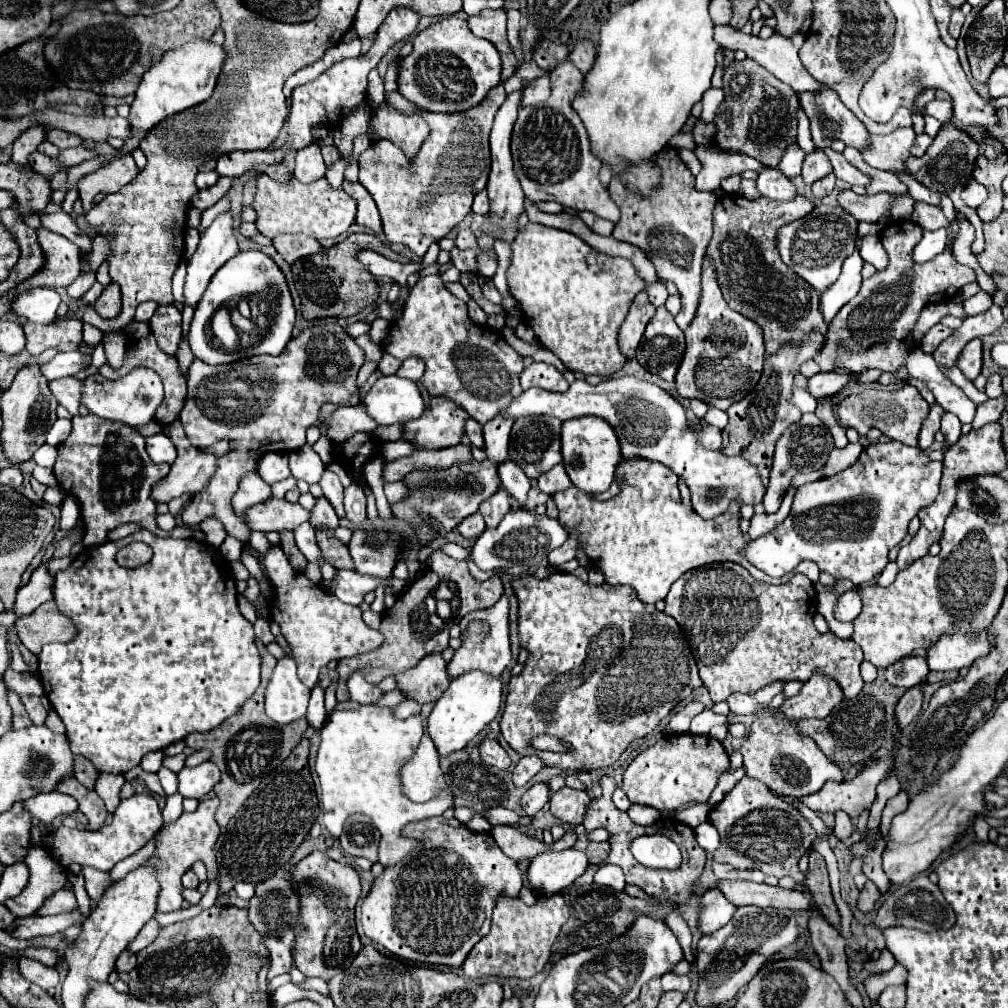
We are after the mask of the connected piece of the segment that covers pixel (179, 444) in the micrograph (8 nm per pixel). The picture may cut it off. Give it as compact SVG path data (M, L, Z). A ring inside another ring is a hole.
M179 419L173 421L171 425L163 427L163 433L173 441L173 445L177 447L177 453L179 453L179 455L177 455L175 463L171 465L169 475L153 487L151 497L153 497L157 503L169 503L171 499L175 499L175 497L183 497L183 495L187 495L187 497L195 497L199 491L203 491L203 489L207 487L209 479L215 475L219 457L217 457L215 453L211 453L211 451L203 451L203 449L193 447L191 441L187 441L187 435L185 435L183 427L179 425Z

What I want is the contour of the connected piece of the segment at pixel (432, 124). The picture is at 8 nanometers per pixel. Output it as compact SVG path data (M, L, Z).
M499 85L491 89L487 99L479 107L471 111L419 113L398 91L386 94L385 99L389 104L398 108L401 113L420 114L431 129L427 141L423 141L419 153L413 157L413 165L397 145L391 145L391 141L377 141L359 157L359 183L375 199L383 221L383 235L389 243L401 243L409 247L417 257L423 257L433 241L444 238L467 217L471 195L486 188L483 182L488 178L491 165L489 131L497 109L505 101L505 95L507 93L503 85Z

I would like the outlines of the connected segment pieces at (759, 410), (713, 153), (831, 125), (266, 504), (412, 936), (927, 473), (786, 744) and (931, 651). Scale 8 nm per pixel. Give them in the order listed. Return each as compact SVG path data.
M819 333L811 335L801 345L783 345L775 355L771 355L767 359L763 375L761 375L759 383L755 385L755 389L747 397L743 397L739 403L735 403L727 409L729 423L725 427L725 441L723 441L721 451L727 455L743 457L745 461L751 461L751 465L757 467L763 485L769 483L775 441L783 435L783 429L787 429L787 425L793 425L795 421L801 419L801 413L791 405L793 377L799 371L801 363L809 361L811 357L815 357L819 353L821 345L823 345L823 337Z
M699 145L695 149L695 155L703 163L701 173L695 177L697 179L695 189L699 189L699 191L715 191L715 189L719 189L723 177L739 175L745 169L751 169L757 173L761 173L765 169L765 165L761 165L759 161L755 161L747 155L719 151L715 145Z
M819 89L819 93L799 93L801 107L811 121L811 135L815 147L823 149L831 145L833 139L843 139L845 145L863 149L867 145L869 133L863 123L839 101L833 89Z
M267 499L253 505L247 511L249 527L253 531L283 531L297 529L301 523L309 521L309 511L299 503L289 503L285 499Z
M431 817L425 821L415 821L403 827L403 835L423 839L425 843L397 865L385 867L385 871L375 879L369 895L361 905L363 931L373 943L383 945L389 953L411 963L459 969L473 945L487 935L495 897L499 893L507 893L509 897L519 895L523 887L523 871L519 869L517 861L507 857L495 845L489 833L473 833L457 819L449 821L445 817Z
M897 441L869 445L863 449L855 465L843 469L833 477L825 477L799 487L787 519L779 527L775 527L773 533L749 541L743 549L743 557L771 577L783 577L807 559L817 563L819 571L825 571L835 579L849 579L855 585L869 583L889 563L887 553L907 535L909 521L919 513L919 509L931 505L937 497L941 467L941 461L931 461L917 447L907 447Z
M757 719L749 729L749 737L741 745L741 755L745 775L763 781L777 795L801 799L817 793L827 781L843 781L843 771L819 751L813 739L797 733L787 719Z
M989 627L971 633L943 633L927 647L927 665L931 671L951 671L971 667L979 657L991 651Z

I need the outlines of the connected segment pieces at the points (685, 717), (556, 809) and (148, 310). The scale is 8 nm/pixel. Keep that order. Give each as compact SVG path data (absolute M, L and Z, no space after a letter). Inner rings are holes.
M691 701L689 705L685 705L681 711L677 711L677 713L671 717L671 721L667 723L667 727L673 729L675 733L689 733L689 723L691 723L691 719L693 719L697 713L701 713L703 709L705 709L703 703Z
M563 787L551 795L551 813L563 823L571 823L575 827L583 821L589 801L591 797L587 791L575 791L575 789Z
M155 301L141 303L141 305L137 307L137 313L135 313L135 319L133 319L133 321L149 321L151 315L155 313L155 309L157 309L157 303L155 303Z

